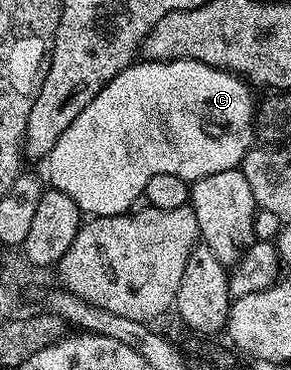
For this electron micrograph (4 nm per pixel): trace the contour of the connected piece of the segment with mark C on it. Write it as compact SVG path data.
M181 58L171 62L135 61L128 68L121 70L94 97L92 104L88 104L88 108L84 108L84 112L80 112L80 116L76 116L76 120L72 120L72 124L68 124L68 128L64 128L64 132L60 132L60 140L56 140L52 152L44 162L47 172L50 173L49 185L53 189L64 192L64 196L71 198L83 215L107 218L133 211L136 206L134 201L145 195L146 185L148 180L152 180L152 176L180 176L180 180L192 184L204 176L212 176L212 172L224 172L241 167L242 158L252 149L253 142L250 141L256 138L256 102L254 106L253 92L255 93L251 83L247 82L245 78L239 78L238 75L232 74L228 70L218 70L214 66L196 60Z

